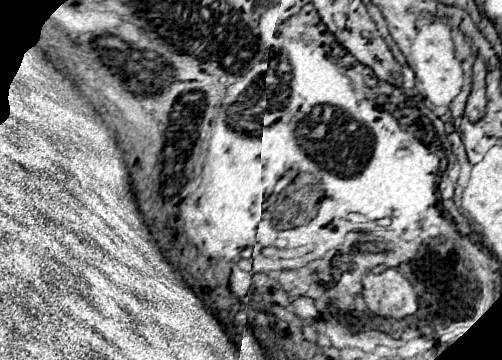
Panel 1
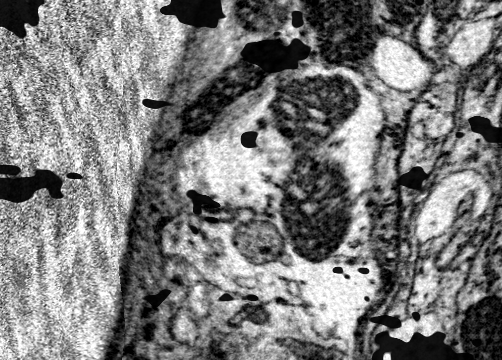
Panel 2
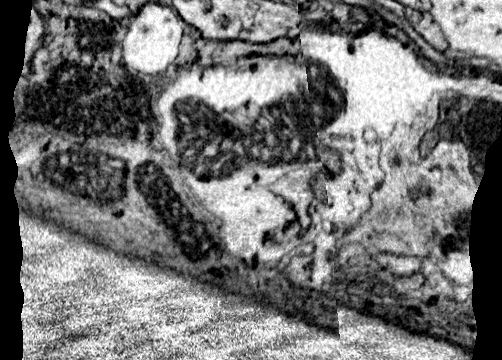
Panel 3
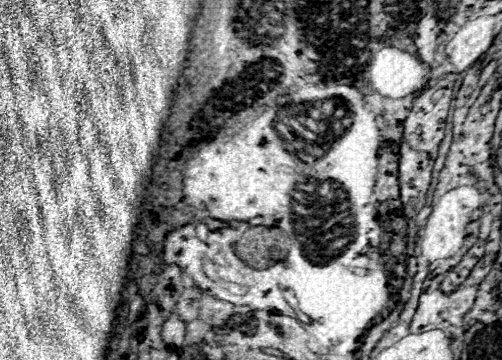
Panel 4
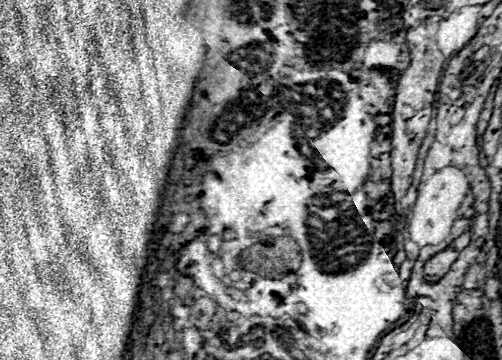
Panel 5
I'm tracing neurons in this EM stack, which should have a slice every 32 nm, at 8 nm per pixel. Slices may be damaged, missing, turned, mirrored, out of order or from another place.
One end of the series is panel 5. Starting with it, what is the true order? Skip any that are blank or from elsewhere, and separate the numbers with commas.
5, 1, 4, 2, 3

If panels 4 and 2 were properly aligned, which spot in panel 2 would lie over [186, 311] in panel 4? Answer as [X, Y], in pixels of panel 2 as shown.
[197, 305]

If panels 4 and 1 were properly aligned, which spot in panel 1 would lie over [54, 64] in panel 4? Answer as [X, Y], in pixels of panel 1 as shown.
[24, 235]

